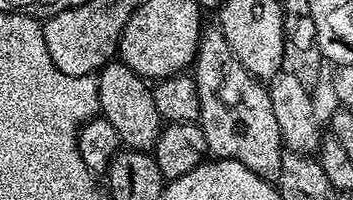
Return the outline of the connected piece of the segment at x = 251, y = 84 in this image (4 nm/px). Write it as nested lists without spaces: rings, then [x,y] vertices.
[[[217,27],[204,28],[199,35],[193,76],[197,83],[197,95],[201,95],[197,123],[205,131],[208,154],[220,161],[241,163],[265,182],[278,182],[285,146],[273,115],[269,88],[241,67],[237,55],[233,55],[233,47],[229,47],[225,35]]]

